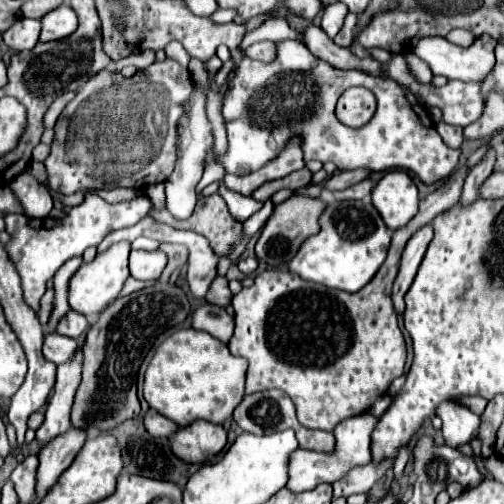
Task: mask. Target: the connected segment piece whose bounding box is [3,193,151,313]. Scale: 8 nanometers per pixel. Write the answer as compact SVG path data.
M87 195L85 201L65 215L63 221L55 219L31 219L25 215L9 213L5 215L5 229L11 235L11 241L7 243L7 255L11 255L11 263L15 263L15 269L21 277L23 287L23 301L37 313L39 311L39 299L45 293L47 281L55 275L55 271L73 255L83 255L87 247L99 245L101 239L105 239L111 231L131 227L137 221L141 221L151 207L151 201L147 197L137 197L131 201L109 205L99 195Z

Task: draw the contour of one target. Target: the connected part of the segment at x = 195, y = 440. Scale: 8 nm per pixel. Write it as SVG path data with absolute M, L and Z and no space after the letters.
M195 421L189 427L179 427L169 437L169 449L175 457L187 463L205 463L213 459L227 443L227 431L209 421Z

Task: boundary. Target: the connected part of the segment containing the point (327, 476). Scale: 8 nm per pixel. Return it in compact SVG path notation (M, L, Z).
M363 413L357 417L351 417L343 423L339 423L333 430L336 445L335 451L331 455L325 453L315 453L309 449L295 449L291 453L289 459L289 479L287 479L287 489L293 493L303 493L309 489L315 489L319 483L333 483L339 481L341 477L345 477L351 469L359 467L359 465L367 465L367 461L371 459L371 431L375 429L377 417L373 417L371 413Z

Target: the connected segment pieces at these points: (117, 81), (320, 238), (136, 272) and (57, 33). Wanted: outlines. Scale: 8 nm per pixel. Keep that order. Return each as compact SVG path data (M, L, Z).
M173 59L165 61L163 71L155 71L153 65L153 81L149 81L145 71L137 71L133 75L133 81L131 77L123 77L121 73L105 73L105 69L93 75L77 93L77 97L63 109L55 125L55 141L51 145L51 155L43 161L47 169L49 189L53 189L55 193L71 195L79 189L143 189L153 183L163 183L171 175L175 165L177 123L183 115L183 105L187 103L191 91L193 83L187 67L179 65Z
M331 201L319 217L319 225L321 231L309 237L289 261L289 273L331 289L357 293L385 261L391 231L371 201Z
M157 249L157 251L131 251L131 255L129 255L129 271L135 279L141 279L141 281L159 279L165 265L167 265L167 255L161 249Z
M65 3L63 7L57 7L53 11L49 11L43 19L41 19L41 37L39 41L57 41L63 39L67 35L71 35L77 29L77 15L75 11Z

